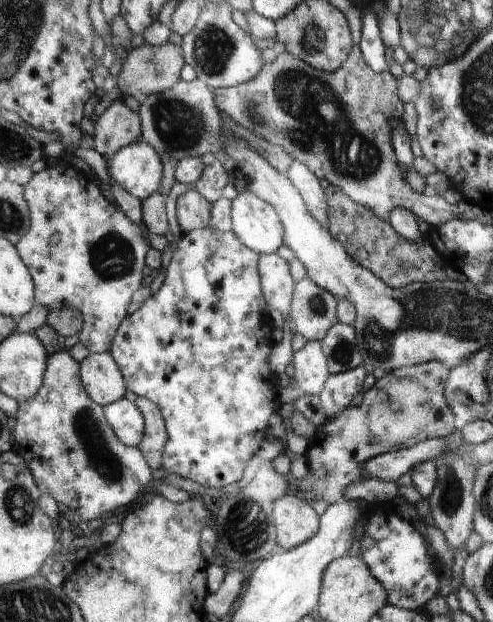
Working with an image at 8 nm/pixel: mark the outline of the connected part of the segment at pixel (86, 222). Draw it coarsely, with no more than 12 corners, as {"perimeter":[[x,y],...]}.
{"perimeter":[[70,167],[24,186],[36,303],[109,352],[151,234]]}

